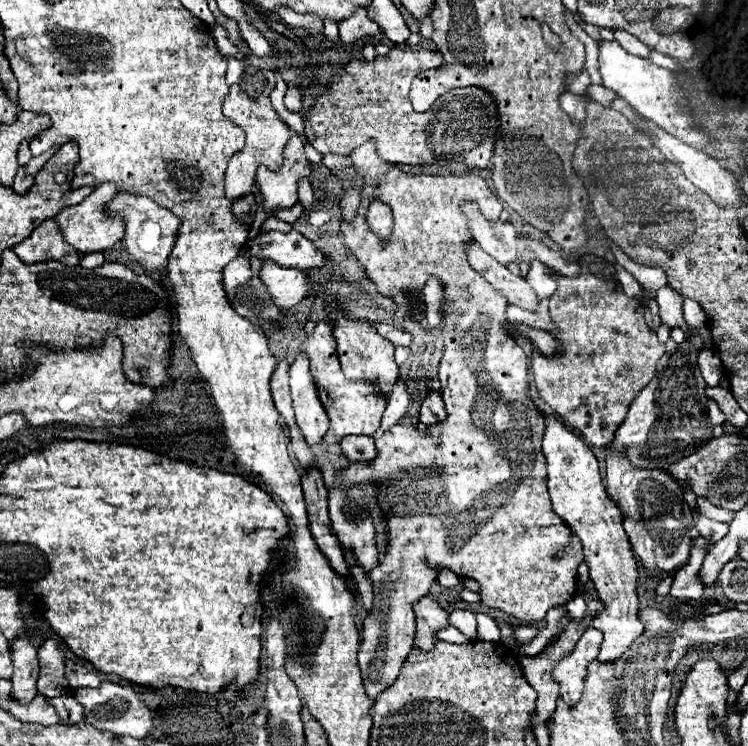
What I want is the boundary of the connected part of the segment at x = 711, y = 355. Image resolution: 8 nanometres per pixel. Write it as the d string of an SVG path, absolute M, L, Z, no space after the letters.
M711 348L703 349L698 355L698 367L706 384L714 387L724 375L724 368L719 355Z

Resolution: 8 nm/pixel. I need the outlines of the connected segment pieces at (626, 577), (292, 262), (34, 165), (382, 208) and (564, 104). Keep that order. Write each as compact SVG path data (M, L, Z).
M542 413L546 429L542 441L542 453L548 465L548 491L552 497L552 509L560 515L572 531L580 537L584 547L584 561L590 567L590 579L596 585L598 597L604 601L604 611L594 619L594 627L604 633L598 659L612 661L620 657L644 631L644 625L636 617L638 613L638 565L622 527L622 515L616 503L606 495L598 473L598 461L592 449L580 441L556 415Z
M298 231L280 233L258 233L254 239L248 239L240 253L248 259L262 259L262 261L274 261L280 267L294 267L294 269L306 269L306 267L322 267L324 265L324 253L318 251L304 235Z
M55 145L49 151L47 151L47 153L42 154L38 157L33 157L25 166L26 172L31 175L36 175L59 149L59 147L60 145Z
M374 199L368 205L366 223L368 223L370 231L376 233L380 239L388 239L388 235L392 233L392 211L384 203Z
M562 93L560 95L560 107L568 113L568 117L570 117L570 121L572 121L572 125L580 125L582 121L584 121L584 115L586 115L586 103L588 99L586 97L576 97L576 95L572 95L572 93Z

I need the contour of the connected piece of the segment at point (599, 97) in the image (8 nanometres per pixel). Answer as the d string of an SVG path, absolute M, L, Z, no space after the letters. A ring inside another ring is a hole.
M591 84L586 91L586 95L608 108L611 107L612 101L616 96L613 91L598 84Z

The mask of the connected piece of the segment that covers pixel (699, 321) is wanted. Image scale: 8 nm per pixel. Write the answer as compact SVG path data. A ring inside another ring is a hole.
M684 299L684 319L686 319L688 329L692 331L698 331L700 327L706 325L706 315L698 307L698 303L694 303L694 299Z

